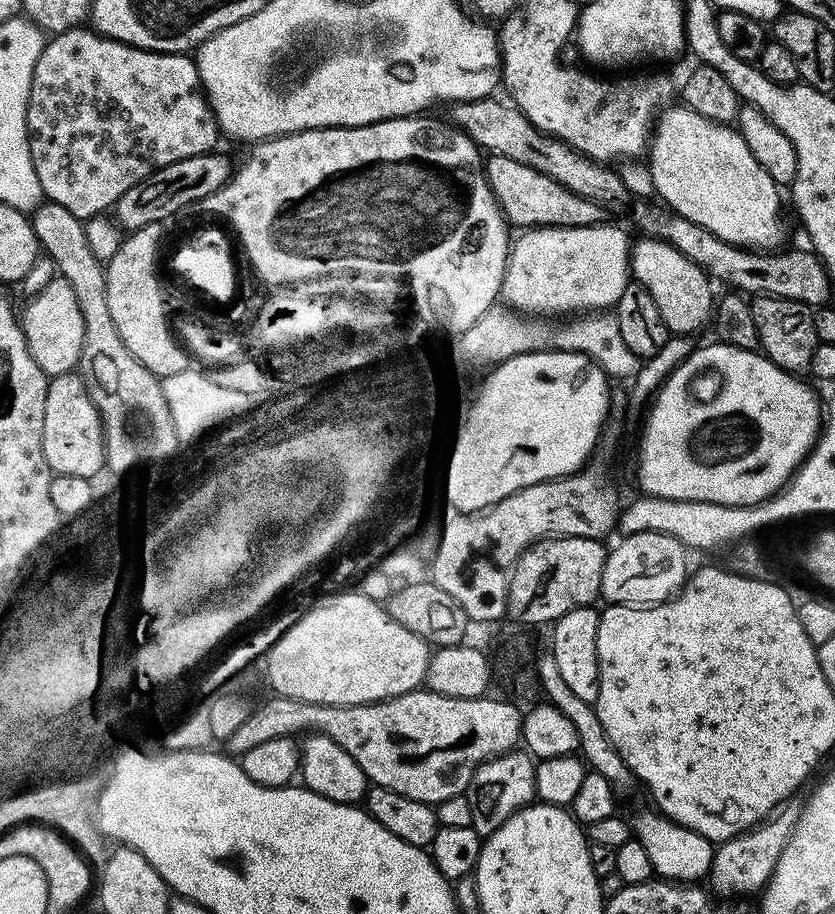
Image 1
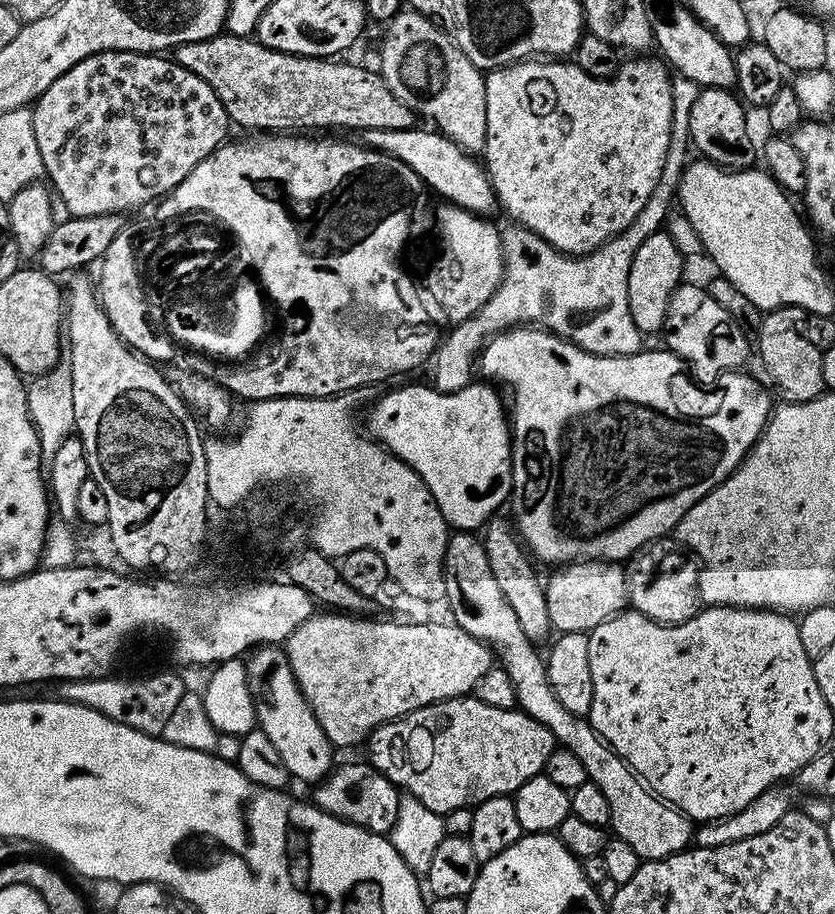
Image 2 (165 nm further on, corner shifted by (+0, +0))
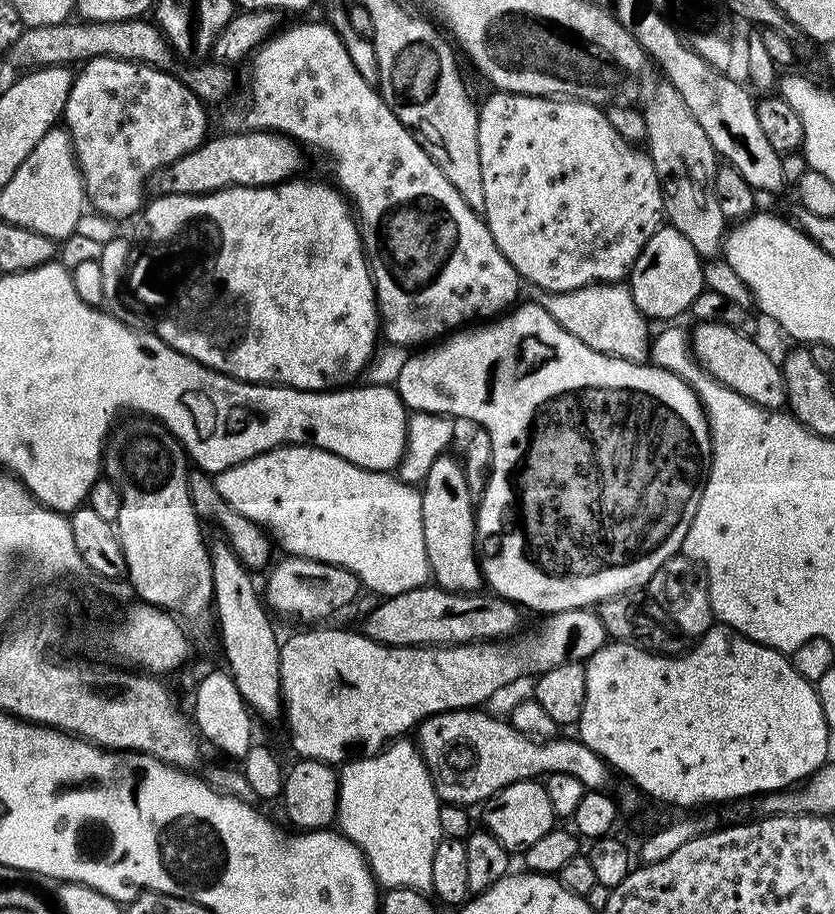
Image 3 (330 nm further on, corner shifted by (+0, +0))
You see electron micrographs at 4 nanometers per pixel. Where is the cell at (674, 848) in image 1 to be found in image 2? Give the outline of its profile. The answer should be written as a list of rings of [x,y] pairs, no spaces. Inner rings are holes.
[[[456,530],[449,535],[445,546],[444,580],[444,600],[452,611],[451,619],[466,630],[466,634],[474,634],[474,638],[491,647],[499,667],[504,668],[510,682],[514,682],[519,711],[534,718],[534,722],[542,722],[557,745],[575,754],[582,761],[582,766],[586,766],[586,774],[594,786],[606,794],[606,803],[610,805],[610,828],[615,839],[628,843],[641,861],[666,858],[689,847],[694,840],[693,821],[660,799],[596,733],[589,720],[570,714],[570,710],[562,706],[558,694],[554,694],[550,686],[547,663],[541,653],[540,656],[536,653],[539,652],[537,645],[522,634],[522,625],[518,623],[514,609],[510,602],[506,602],[494,574],[490,574],[490,562],[486,562],[486,550],[479,535],[468,530]]]

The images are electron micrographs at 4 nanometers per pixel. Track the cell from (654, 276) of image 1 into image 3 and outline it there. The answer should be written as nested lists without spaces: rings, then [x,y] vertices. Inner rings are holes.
[[[700,322],[695,325],[696,329],[691,329],[690,343],[692,345],[692,355],[700,362],[700,367],[711,374],[718,383],[726,385],[730,390],[742,394],[750,402],[754,402],[763,408],[780,410],[787,405],[788,395],[784,385],[784,374],[779,363],[772,361],[772,356],[757,341],[750,336],[743,336],[738,330],[734,330],[725,324],[715,324],[714,322]]]

